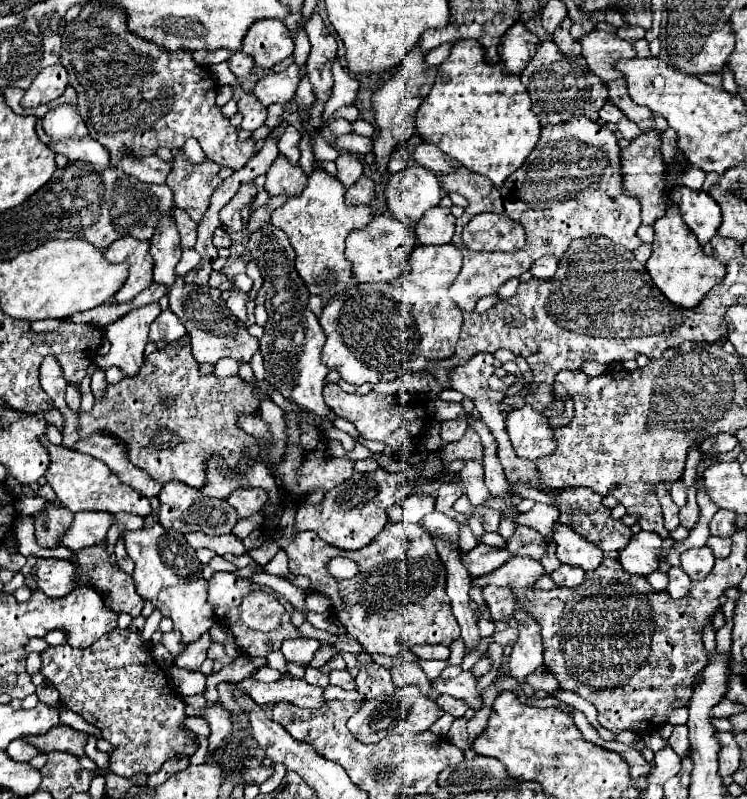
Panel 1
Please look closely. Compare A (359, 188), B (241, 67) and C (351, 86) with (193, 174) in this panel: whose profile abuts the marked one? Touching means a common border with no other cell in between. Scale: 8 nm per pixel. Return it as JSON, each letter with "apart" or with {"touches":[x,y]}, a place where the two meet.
{"A":"apart","B":"apart","C":"apart"}

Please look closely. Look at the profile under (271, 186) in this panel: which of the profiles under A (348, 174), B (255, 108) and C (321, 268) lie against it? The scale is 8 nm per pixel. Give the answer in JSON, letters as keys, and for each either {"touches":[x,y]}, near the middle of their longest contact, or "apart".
{"A":"apart","B":"apart","C":{"touches":[303,190]}}

